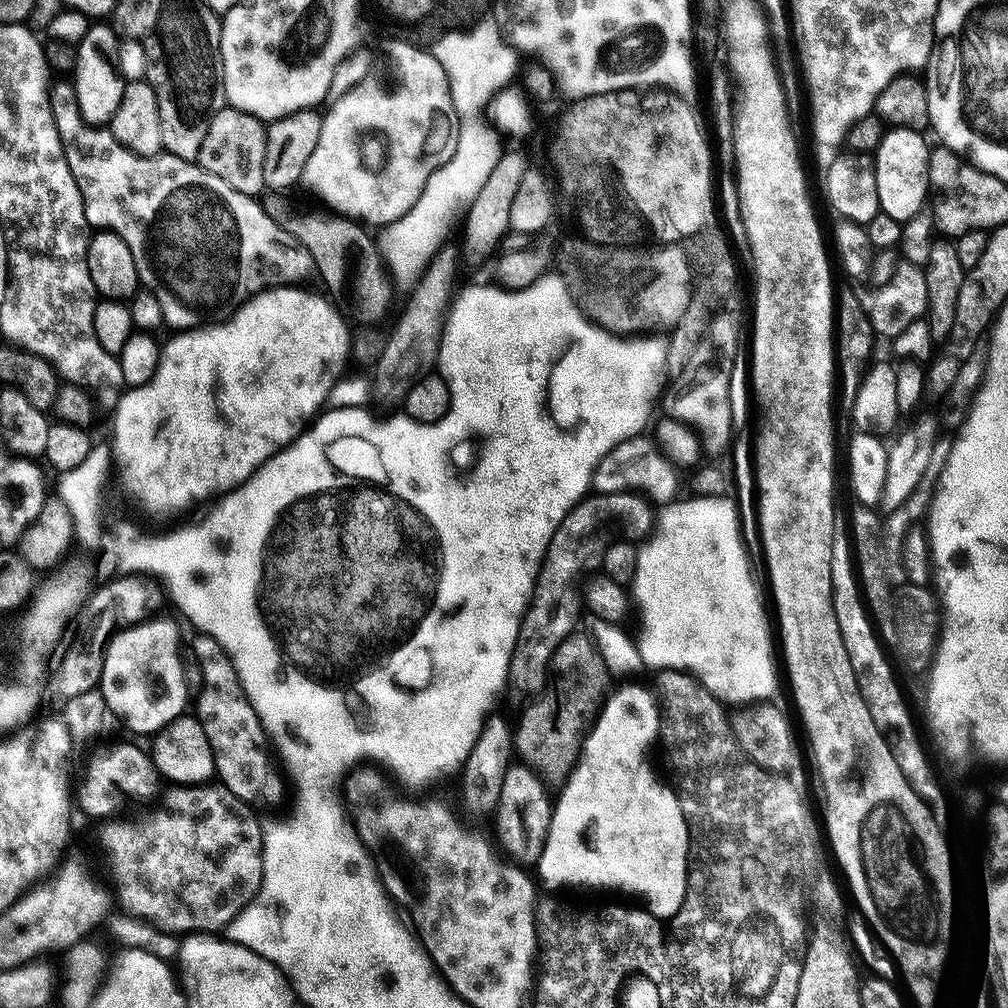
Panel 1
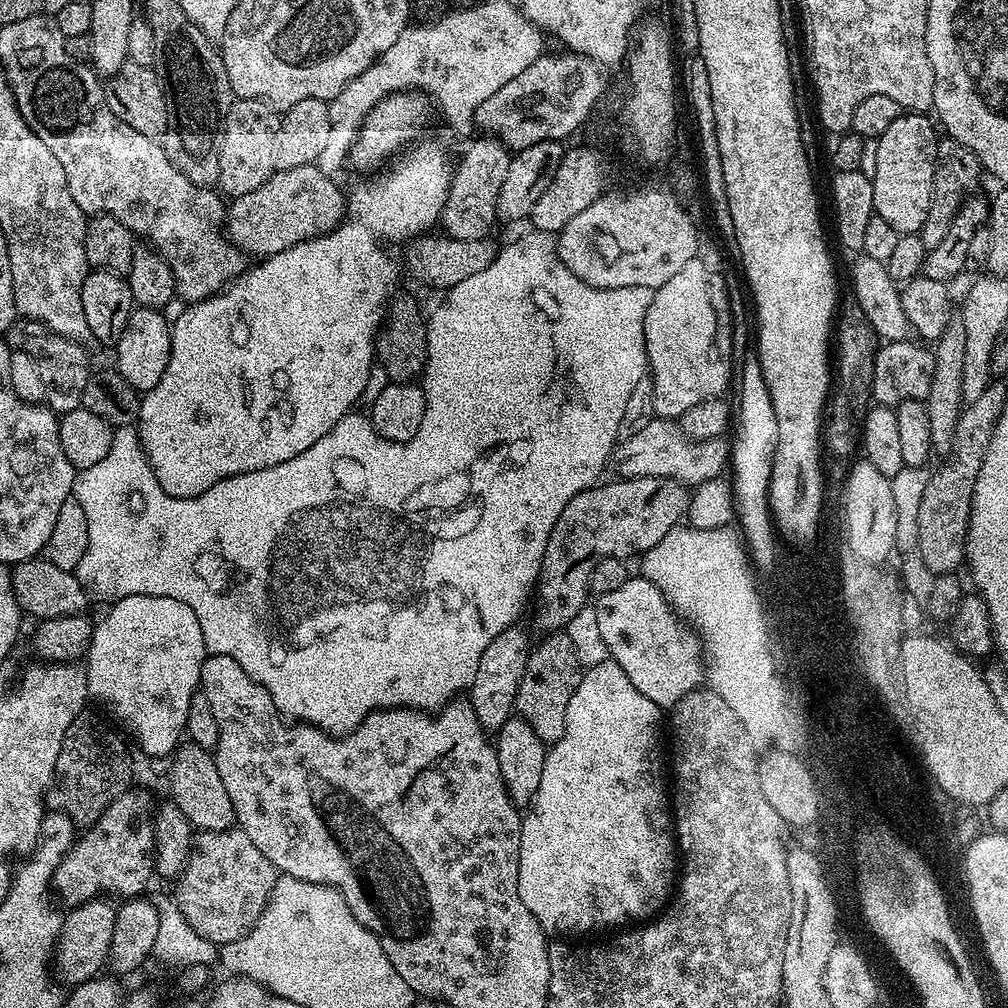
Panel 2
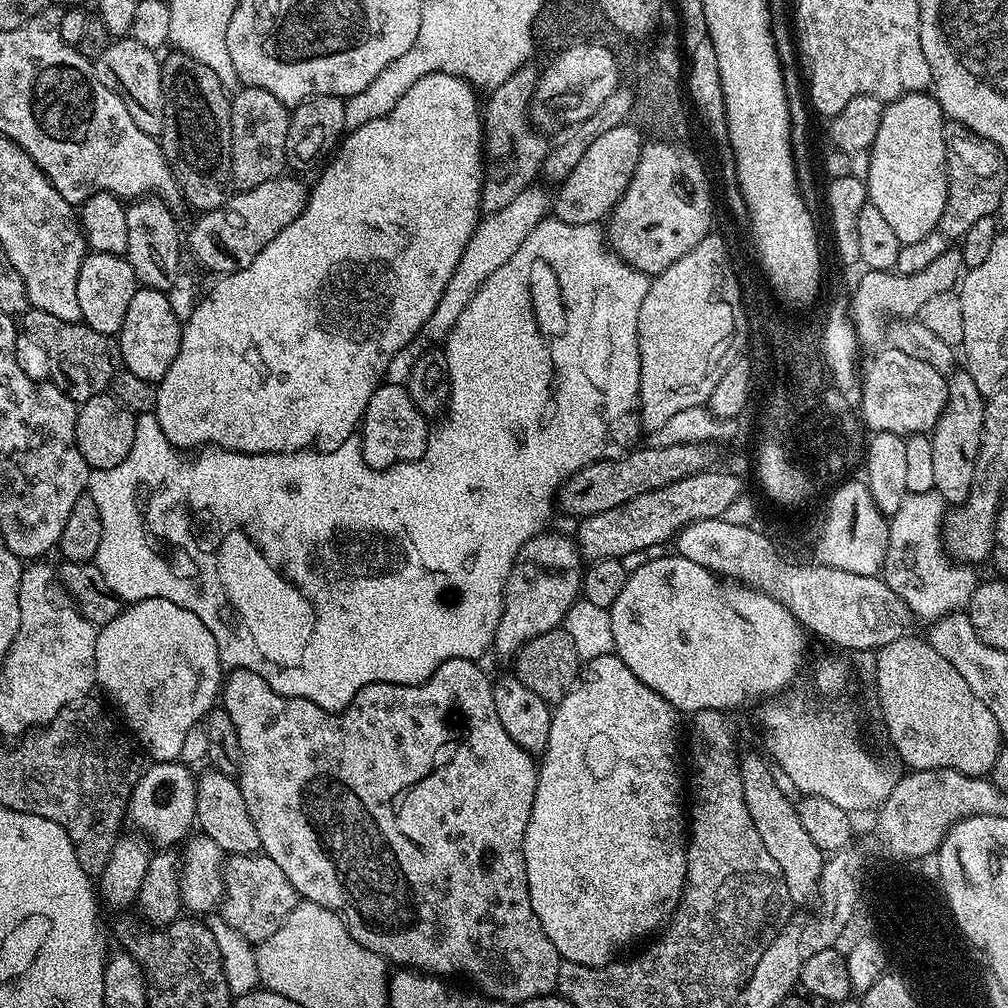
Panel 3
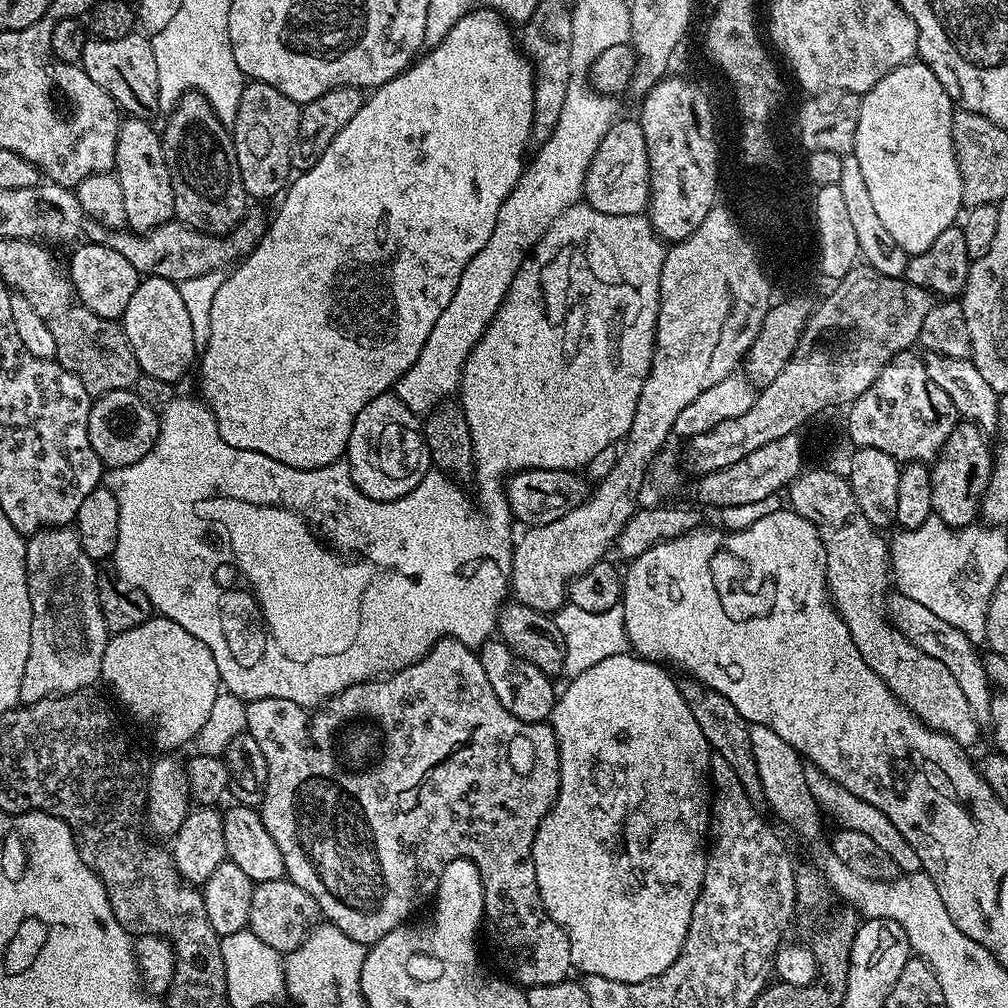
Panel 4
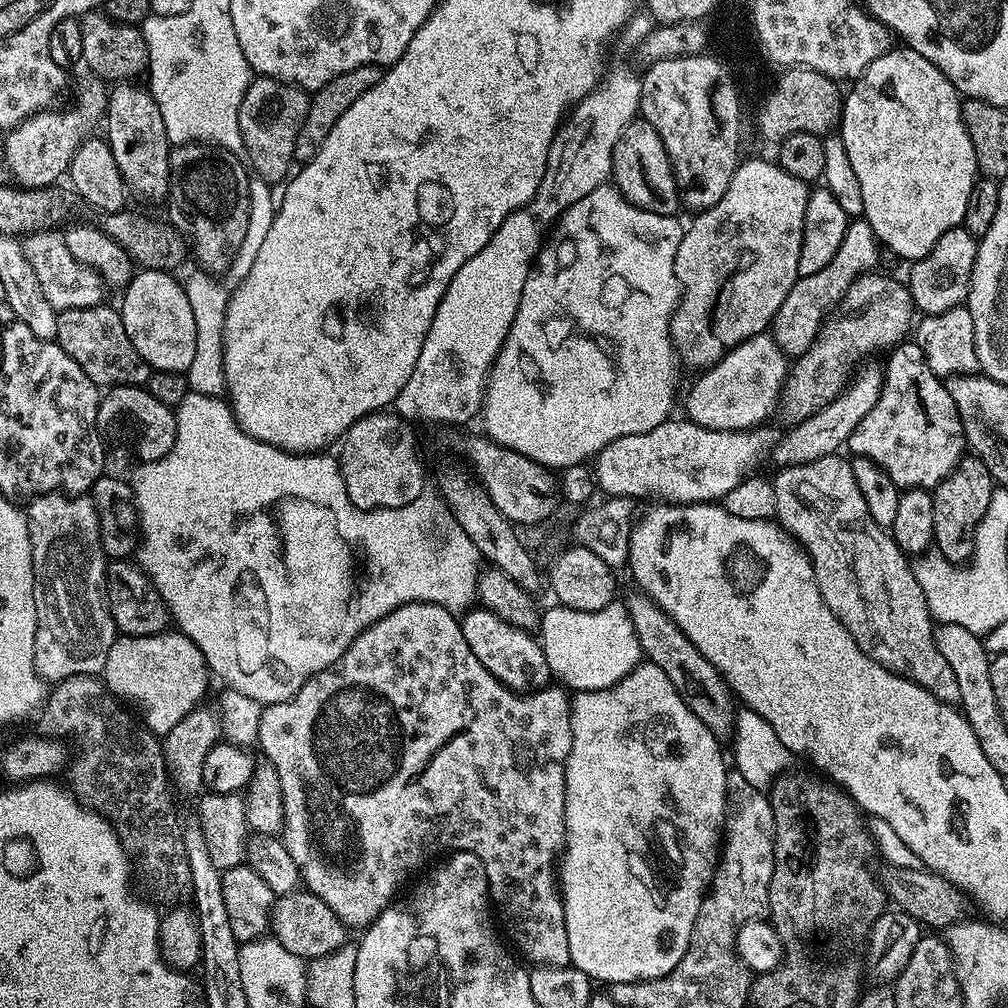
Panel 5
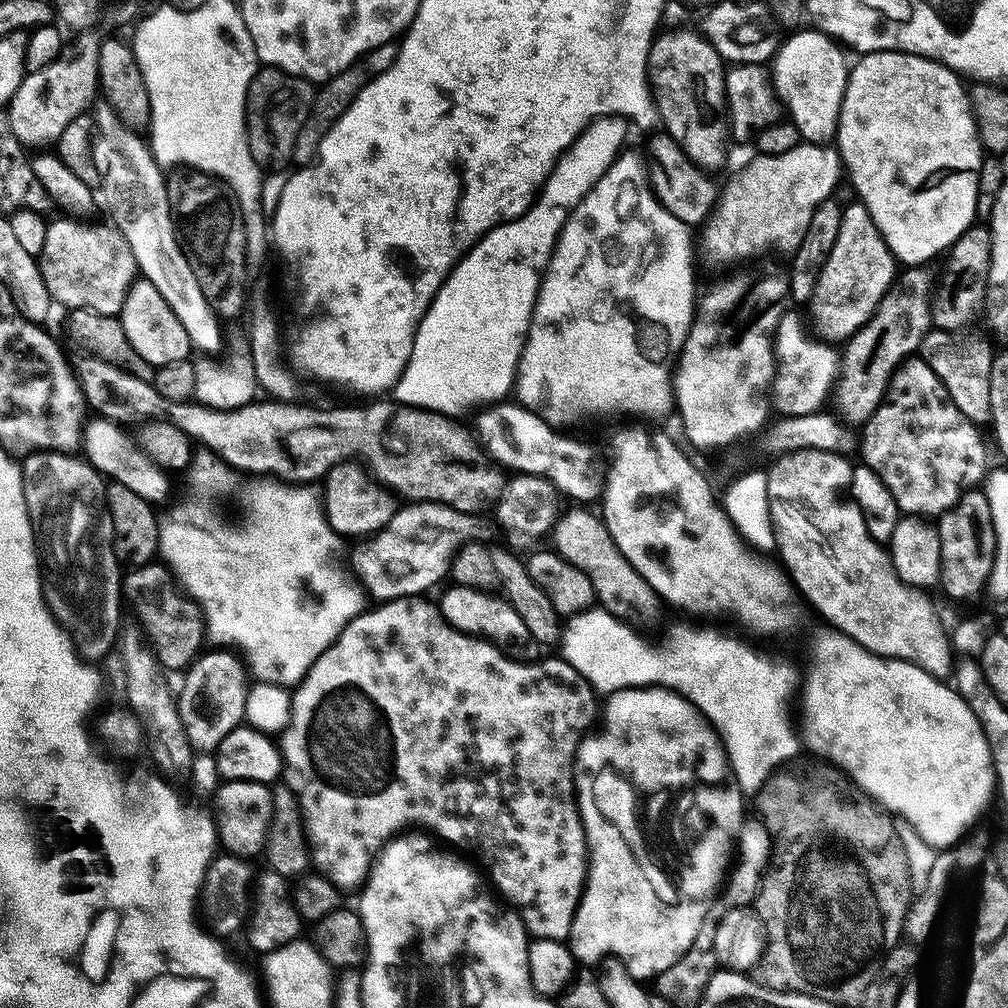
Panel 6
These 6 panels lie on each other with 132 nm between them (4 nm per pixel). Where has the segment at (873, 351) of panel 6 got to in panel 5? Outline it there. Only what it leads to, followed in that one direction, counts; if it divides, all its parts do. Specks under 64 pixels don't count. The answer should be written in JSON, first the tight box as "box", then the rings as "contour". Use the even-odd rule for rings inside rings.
{"box":[772,359,884,465],"contour":[[[865,359],[855,369],[854,375],[830,403],[813,412],[810,418],[793,423],[792,429],[783,433],[772,455],[773,459],[777,460],[777,465],[805,464],[823,456],[834,456],[847,445],[858,422],[862,422],[862,418],[866,418],[866,414],[874,410],[874,402],[878,402],[878,394],[884,385],[883,367],[879,363],[876,365],[872,360],[874,359]]]}

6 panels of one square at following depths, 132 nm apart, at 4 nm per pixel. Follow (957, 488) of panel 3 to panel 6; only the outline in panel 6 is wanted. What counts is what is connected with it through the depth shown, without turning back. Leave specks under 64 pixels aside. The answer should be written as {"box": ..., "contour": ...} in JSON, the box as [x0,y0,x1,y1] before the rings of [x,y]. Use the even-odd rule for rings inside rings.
{"box":[938,490,996,598],"contour":[[[965,490],[958,502],[938,517],[940,539],[940,579],[945,592],[956,598],[972,596],[987,585],[996,557],[994,522],[990,518],[990,502],[984,490]]]}

